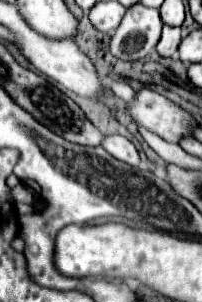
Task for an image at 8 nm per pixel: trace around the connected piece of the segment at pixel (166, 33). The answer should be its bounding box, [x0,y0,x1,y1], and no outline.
[157,25,181,57]

